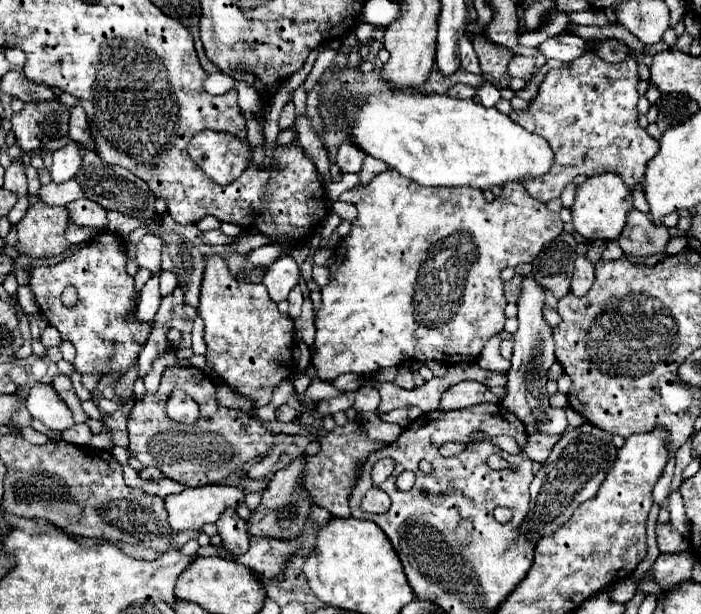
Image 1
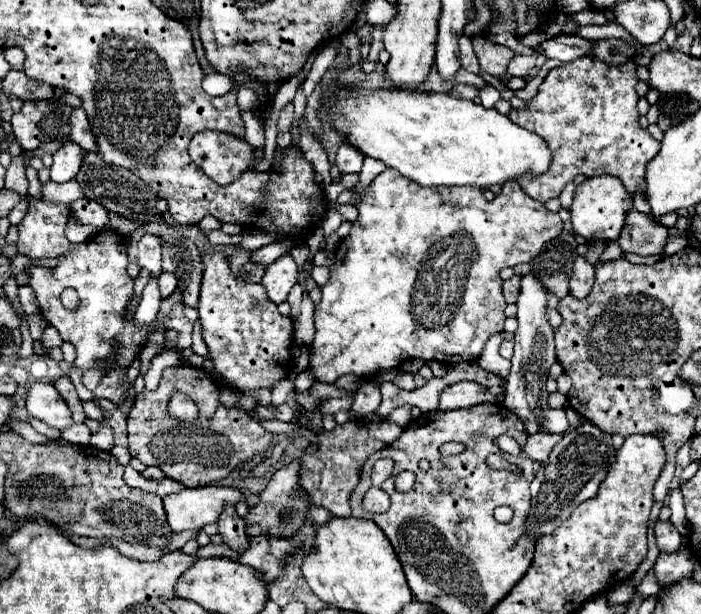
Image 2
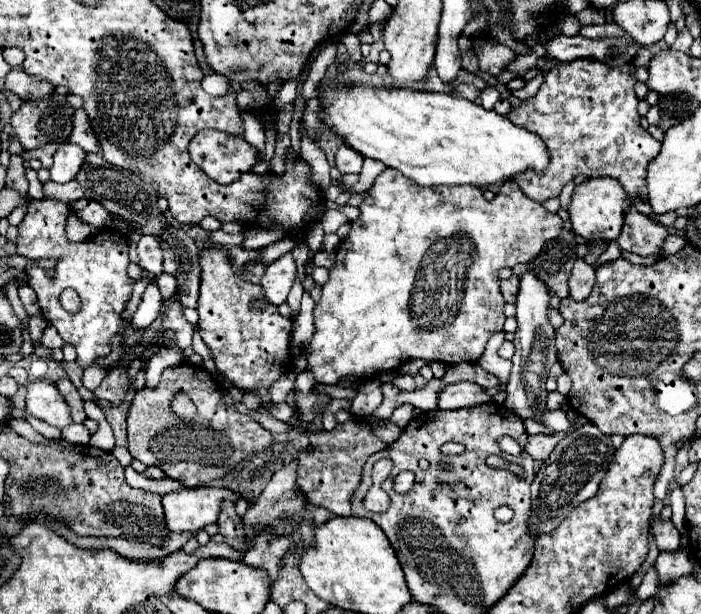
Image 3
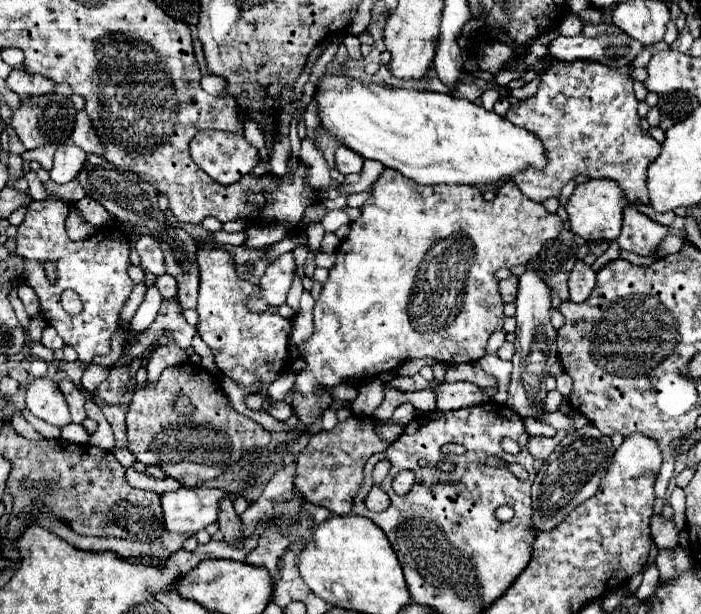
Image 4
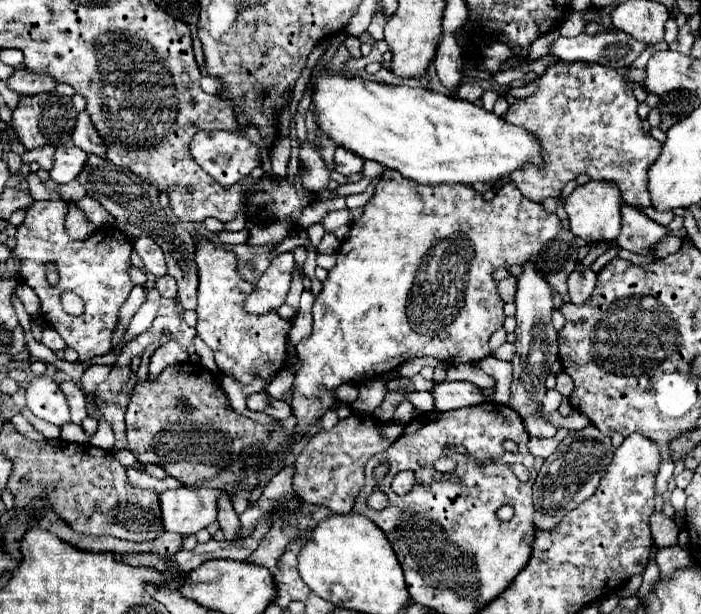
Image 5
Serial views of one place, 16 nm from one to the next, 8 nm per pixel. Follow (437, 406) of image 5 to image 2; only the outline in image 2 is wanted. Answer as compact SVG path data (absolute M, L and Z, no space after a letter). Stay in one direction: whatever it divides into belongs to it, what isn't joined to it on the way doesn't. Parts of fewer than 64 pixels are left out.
M460 382L444 388L440 394L440 410L460 410L476 404L486 404L486 402L496 402L496 398L480 384L474 382Z

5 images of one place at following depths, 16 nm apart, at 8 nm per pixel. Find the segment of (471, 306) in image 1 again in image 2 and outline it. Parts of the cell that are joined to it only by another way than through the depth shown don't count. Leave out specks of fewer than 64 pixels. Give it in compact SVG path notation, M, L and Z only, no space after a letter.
M384 170L380 176L376 176L376 180L362 192L342 192L335 203L348 202L350 198L354 196L362 196L362 202L358 204L358 210L360 210L360 216L356 222L352 222L352 230L350 234L338 244L338 250L336 250L336 262L334 266L330 268L330 280L328 284L322 286L322 300L320 304L316 306L314 310L314 326L316 326L316 334L314 334L314 340L312 344L308 346L308 370L298 374L296 376L296 396L298 396L298 402L300 402L300 408L302 408L302 416L306 420L310 420L314 416L314 412L318 412L318 408L322 406L322 402L326 398L314 398L308 394L308 390L312 388L312 384L318 380L318 382L326 382L326 384L334 384L340 376L344 374L354 374L358 378L370 378L382 370L388 370L388 368L398 368L400 362L406 362L406 360L414 360L414 358L420 358L420 360L438 360L438 362L446 362L448 366L456 364L456 362L476 362L486 346L486 340L496 334L496 332L502 332L504 328L504 306L506 306L506 300L502 296L502 280L498 276L498 272L506 266L516 266L516 264L522 264L522 262L532 262L538 252L542 250L542 246L550 240L554 240L560 232L562 232L562 218L556 214L556 212L550 212L544 208L544 204L532 200L530 196L526 196L526 192L516 184L516 182L508 182L502 186L502 192L492 200L488 202L482 194L482 190L476 190L476 188L424 188L424 186L418 186L416 182L400 176L400 172L396 170Z

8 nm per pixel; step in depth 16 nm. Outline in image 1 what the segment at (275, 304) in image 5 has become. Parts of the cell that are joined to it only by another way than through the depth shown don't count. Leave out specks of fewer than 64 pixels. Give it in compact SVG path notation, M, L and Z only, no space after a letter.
M288 254L288 256L280 256L274 264L266 268L262 284L266 286L270 300L278 304L286 300L288 292L298 284L298 276L300 276L300 268L294 262L294 258Z

